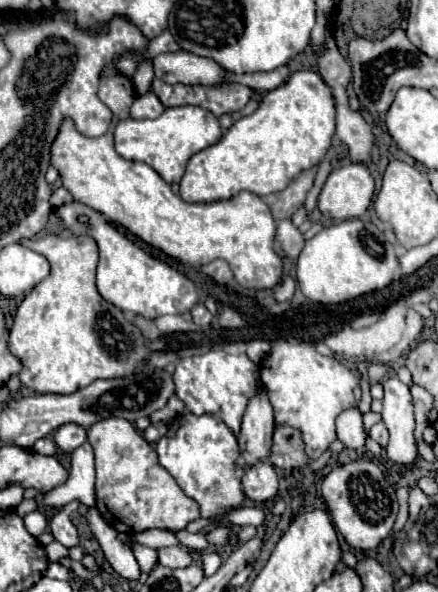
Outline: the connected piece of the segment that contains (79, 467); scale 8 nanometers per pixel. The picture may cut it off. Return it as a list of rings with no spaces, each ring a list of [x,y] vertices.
[[[88,441],[74,451],[68,481],[64,485],[60,485],[58,489],[52,489],[50,493],[46,493],[44,501],[50,507],[64,507],[70,501],[80,501],[88,507],[92,507],[96,503],[96,497],[94,497],[94,451]]]

